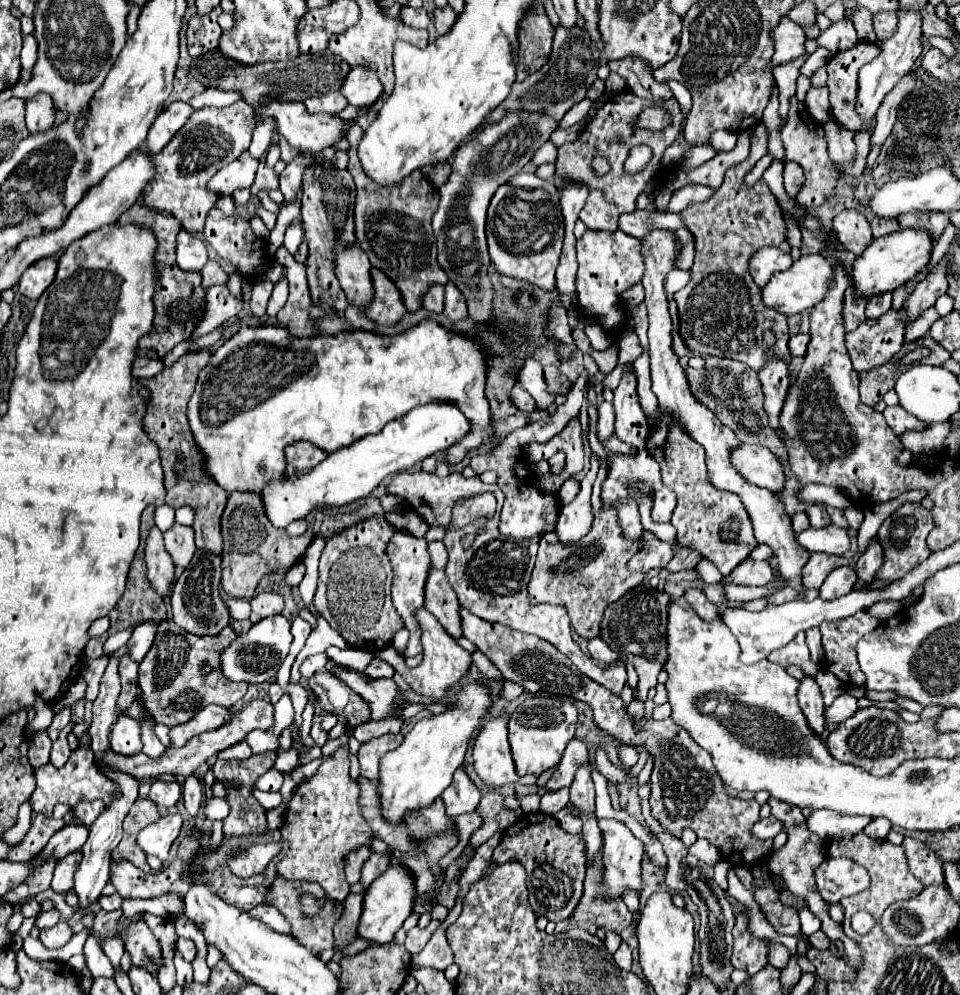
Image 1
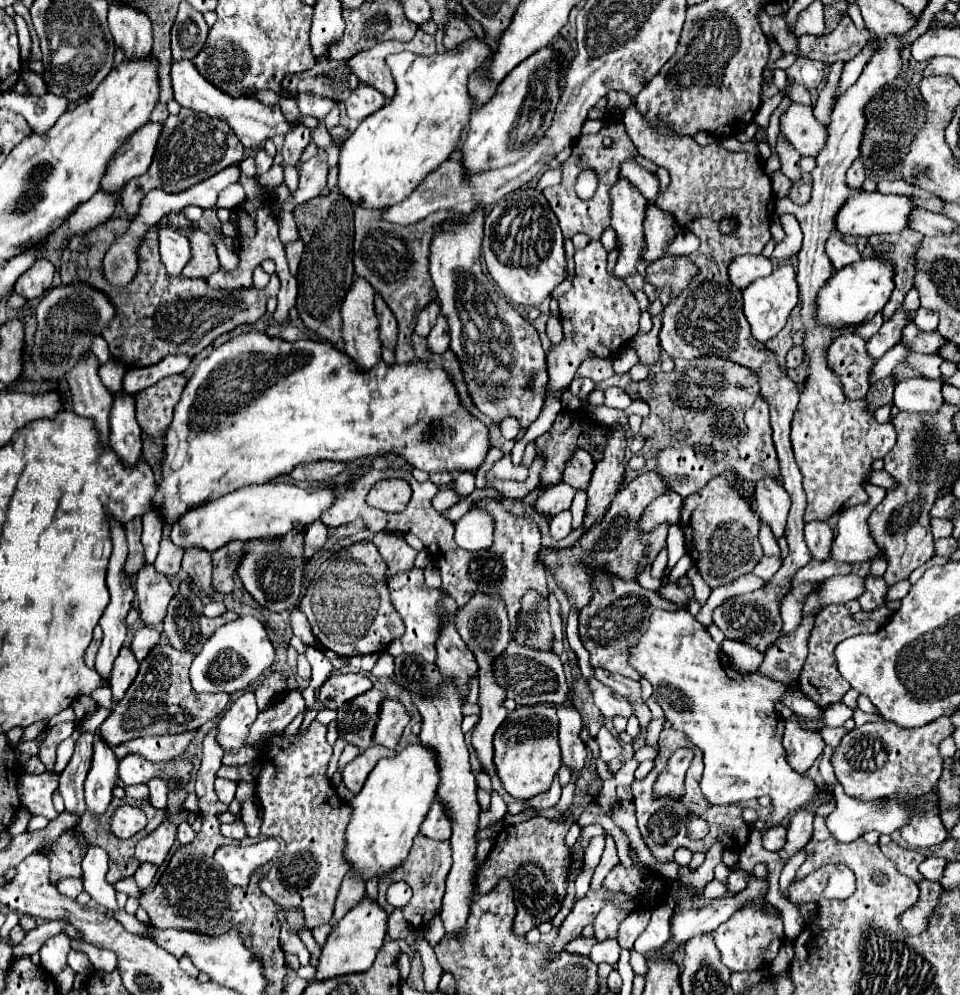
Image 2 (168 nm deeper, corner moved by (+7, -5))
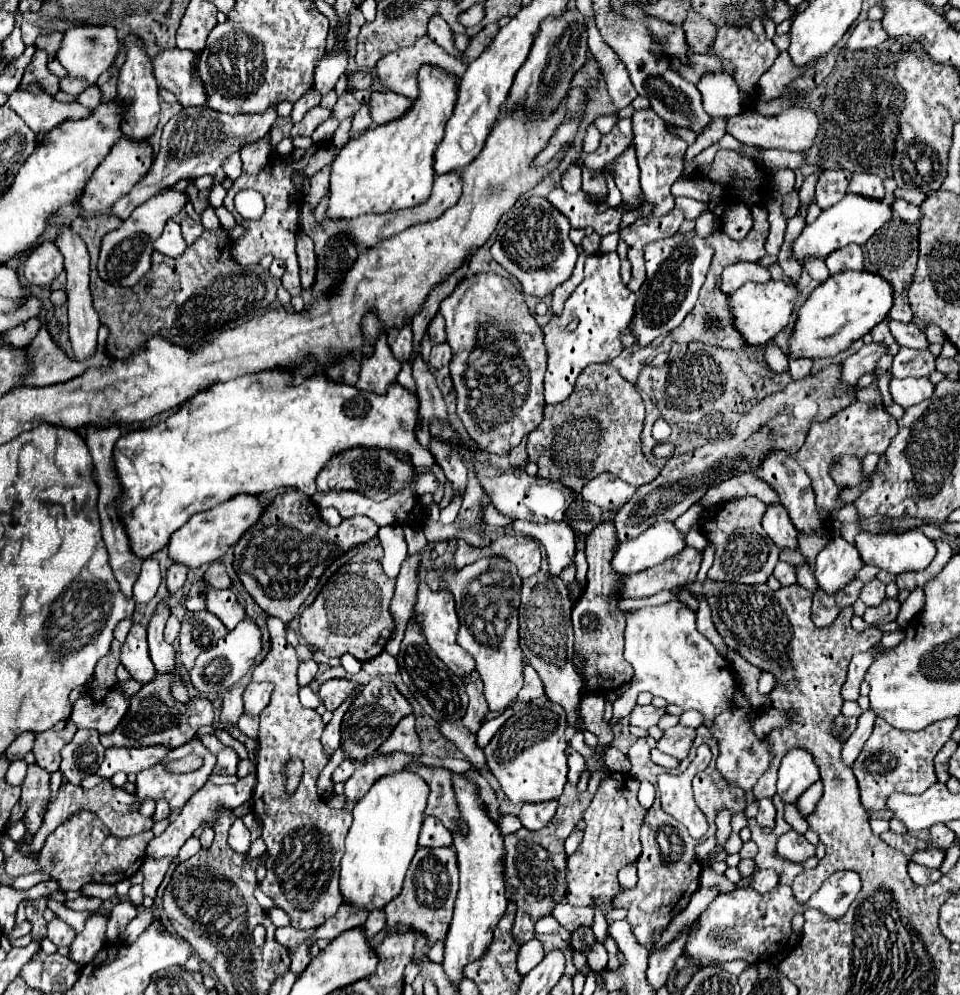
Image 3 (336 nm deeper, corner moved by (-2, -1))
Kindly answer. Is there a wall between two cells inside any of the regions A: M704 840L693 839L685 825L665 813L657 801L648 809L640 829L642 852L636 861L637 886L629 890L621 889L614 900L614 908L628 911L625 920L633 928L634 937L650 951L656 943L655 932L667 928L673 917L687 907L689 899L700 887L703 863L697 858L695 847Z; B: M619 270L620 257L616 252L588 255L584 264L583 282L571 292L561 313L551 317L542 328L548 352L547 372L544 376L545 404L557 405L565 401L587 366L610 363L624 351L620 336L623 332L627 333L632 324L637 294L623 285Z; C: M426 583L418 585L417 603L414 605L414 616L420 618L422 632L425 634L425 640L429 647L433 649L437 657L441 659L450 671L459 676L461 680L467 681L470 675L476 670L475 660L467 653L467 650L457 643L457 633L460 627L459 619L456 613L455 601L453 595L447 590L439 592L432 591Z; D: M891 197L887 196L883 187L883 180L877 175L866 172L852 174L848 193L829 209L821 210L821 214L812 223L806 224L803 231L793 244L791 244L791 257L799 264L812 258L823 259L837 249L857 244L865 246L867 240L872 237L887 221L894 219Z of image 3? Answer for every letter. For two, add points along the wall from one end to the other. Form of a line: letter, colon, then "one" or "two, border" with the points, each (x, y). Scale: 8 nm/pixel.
A: one
B: one
C: one
D: two, border (848, 192), (879, 200), (888, 196)

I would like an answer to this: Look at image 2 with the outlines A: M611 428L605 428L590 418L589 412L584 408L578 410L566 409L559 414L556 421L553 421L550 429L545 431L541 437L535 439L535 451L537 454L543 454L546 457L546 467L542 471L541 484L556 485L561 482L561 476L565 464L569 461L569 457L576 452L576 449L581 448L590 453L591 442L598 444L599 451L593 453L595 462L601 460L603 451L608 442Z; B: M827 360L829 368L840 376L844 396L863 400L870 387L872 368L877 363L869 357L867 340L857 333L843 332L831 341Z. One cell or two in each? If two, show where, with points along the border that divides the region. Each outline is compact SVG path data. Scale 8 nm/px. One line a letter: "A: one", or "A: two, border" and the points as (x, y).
A: one
B: one

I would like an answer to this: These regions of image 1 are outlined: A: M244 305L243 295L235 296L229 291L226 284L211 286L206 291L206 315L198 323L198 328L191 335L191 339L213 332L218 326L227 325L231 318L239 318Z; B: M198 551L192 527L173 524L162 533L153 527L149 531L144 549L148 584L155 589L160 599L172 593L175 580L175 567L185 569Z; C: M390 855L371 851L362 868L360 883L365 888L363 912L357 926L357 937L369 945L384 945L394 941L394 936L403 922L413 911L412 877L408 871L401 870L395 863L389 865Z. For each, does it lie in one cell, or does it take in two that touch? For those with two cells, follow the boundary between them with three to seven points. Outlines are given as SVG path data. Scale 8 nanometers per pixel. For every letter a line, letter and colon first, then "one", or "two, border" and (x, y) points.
A: one
B: two, border (164, 533), (163, 546), (175, 566)
C: two, border (388, 864), (386, 870), (365, 889)

